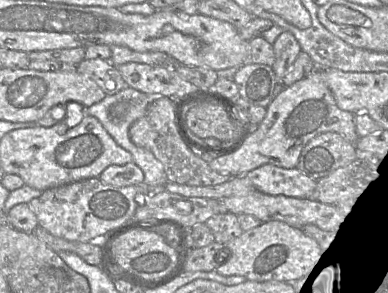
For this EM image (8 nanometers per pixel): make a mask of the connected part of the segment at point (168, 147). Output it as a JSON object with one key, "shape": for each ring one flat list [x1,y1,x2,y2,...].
{"shape":[[149,96,145,114,130,125,129,136,132,142,151,151,162,163,168,181,189,186,213,186,232,178,213,170,209,164,192,151,178,119,178,111,173,98]]}

